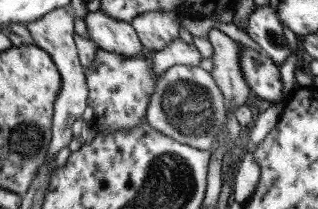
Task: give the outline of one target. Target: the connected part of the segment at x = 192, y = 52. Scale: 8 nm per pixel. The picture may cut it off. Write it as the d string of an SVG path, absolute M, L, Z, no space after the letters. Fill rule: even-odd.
M177 37L166 44L165 48L155 51L155 54L152 54L149 58L153 72L156 76L159 76L171 66L199 66L202 56L193 43L187 44Z

